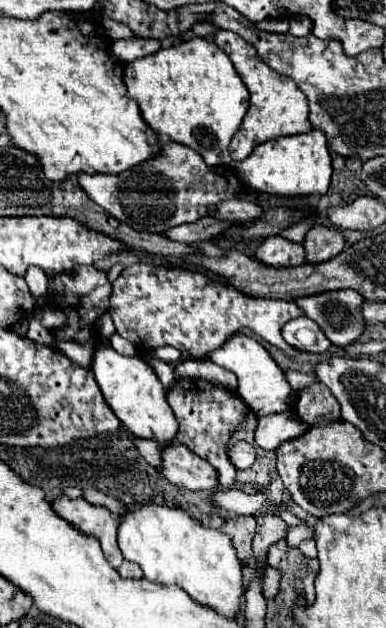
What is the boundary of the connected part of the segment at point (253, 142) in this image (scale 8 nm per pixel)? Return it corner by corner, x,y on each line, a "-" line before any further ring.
219,29
215,33
213,41
233,61
233,65
235,65
241,81
245,83
245,87
249,91
249,109
247,109
247,115
243,117
243,123
241,123
239,131
233,135
233,139
229,143
231,157
235,161
247,159
249,153
259,143
265,143
265,141
271,141
271,139
277,139
277,137
283,137
283,135
307,133
311,129
311,123
307,119
307,115
309,115
307,101
305,101
303,93
299,93
299,87
293,81
289,81
289,77
283,77
283,75
275,73
273,69
269,69
269,65
259,59
257,51
247,41
243,41
237,33

